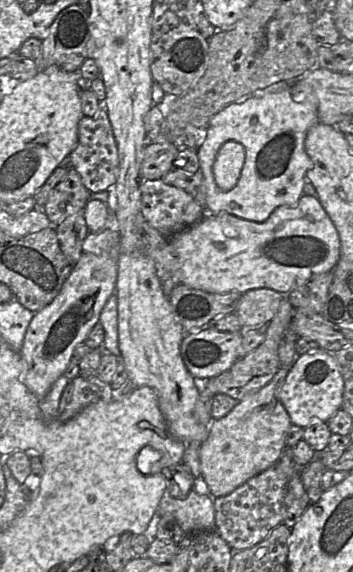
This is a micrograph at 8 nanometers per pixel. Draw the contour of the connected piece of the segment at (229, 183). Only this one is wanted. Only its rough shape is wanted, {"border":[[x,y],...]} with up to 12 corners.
{"border":[[229,140],[219,149],[212,172],[223,191],[238,182],[245,149]]}

